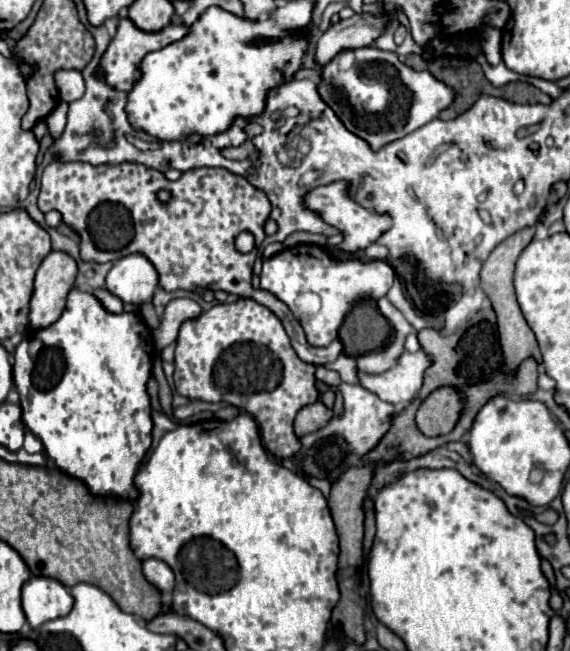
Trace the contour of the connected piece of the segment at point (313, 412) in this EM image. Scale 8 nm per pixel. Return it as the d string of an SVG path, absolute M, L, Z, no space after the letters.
M320 400L314 404L308 404L298 412L296 422L294 422L294 432L296 432L296 436L302 438L302 436L326 426L332 420L332 416L334 416L332 410L326 408Z

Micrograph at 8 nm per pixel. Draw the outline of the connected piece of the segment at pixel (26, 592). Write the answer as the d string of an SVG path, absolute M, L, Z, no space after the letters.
M30 576L22 586L22 610L32 628L66 616L72 610L72 596L68 588L48 576Z

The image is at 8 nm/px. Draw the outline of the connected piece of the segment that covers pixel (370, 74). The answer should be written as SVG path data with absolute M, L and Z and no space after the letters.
M372 46L340 52L336 60L322 68L318 86L322 100L340 116L344 126L364 138L374 150L388 142L404 138L448 108L454 92L430 72L416 72L398 60L394 52L384 52Z

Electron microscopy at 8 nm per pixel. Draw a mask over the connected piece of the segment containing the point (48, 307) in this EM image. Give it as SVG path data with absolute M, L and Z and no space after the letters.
M50 252L34 282L34 296L30 300L30 328L46 328L54 324L66 306L66 296L74 286L78 274L76 260L66 252Z

